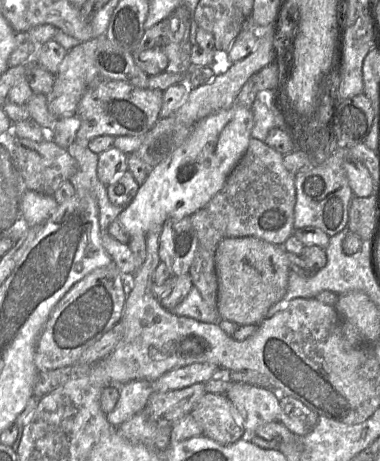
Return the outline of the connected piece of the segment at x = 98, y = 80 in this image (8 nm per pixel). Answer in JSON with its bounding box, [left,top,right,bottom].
[75,75,163,145]

